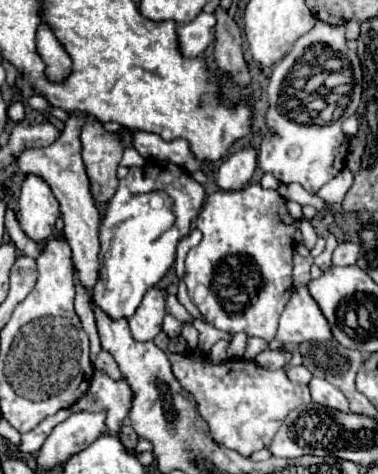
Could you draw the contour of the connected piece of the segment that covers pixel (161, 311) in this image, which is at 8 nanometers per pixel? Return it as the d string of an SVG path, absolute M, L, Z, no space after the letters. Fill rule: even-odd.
M151 288L143 296L135 314L129 318L129 328L131 328L133 338L137 342L153 340L161 332L163 316L165 316L165 298L163 298L161 290Z

